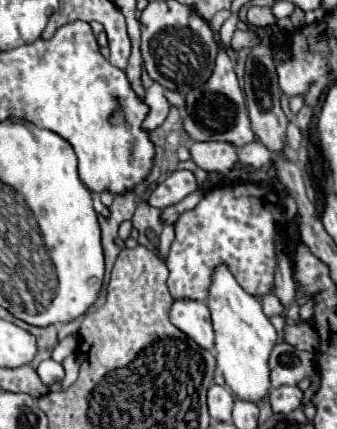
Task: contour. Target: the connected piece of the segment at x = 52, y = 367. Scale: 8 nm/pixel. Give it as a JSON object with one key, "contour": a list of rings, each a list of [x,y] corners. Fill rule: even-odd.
{"contour":[[[45,359],[39,363],[37,367],[37,375],[39,379],[45,383],[45,385],[53,385],[57,381],[63,381],[65,377],[65,371],[63,371],[63,365],[61,363],[55,363],[53,359]]]}

